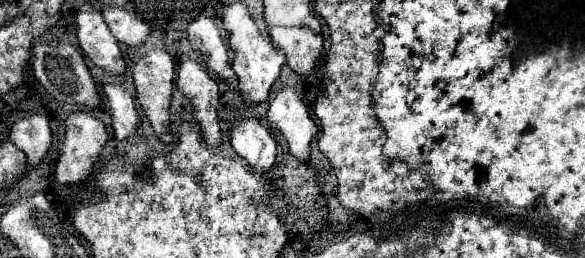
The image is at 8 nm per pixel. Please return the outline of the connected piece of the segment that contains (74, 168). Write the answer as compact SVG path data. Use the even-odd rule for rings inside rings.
M73 112L67 118L67 132L65 134L67 136L65 136L65 144L63 144L63 154L57 162L55 178L57 178L57 182L61 182L65 186L77 186L91 176L93 166L97 164L97 160L109 140L109 132L103 126L103 122L99 118L95 118L91 112Z

